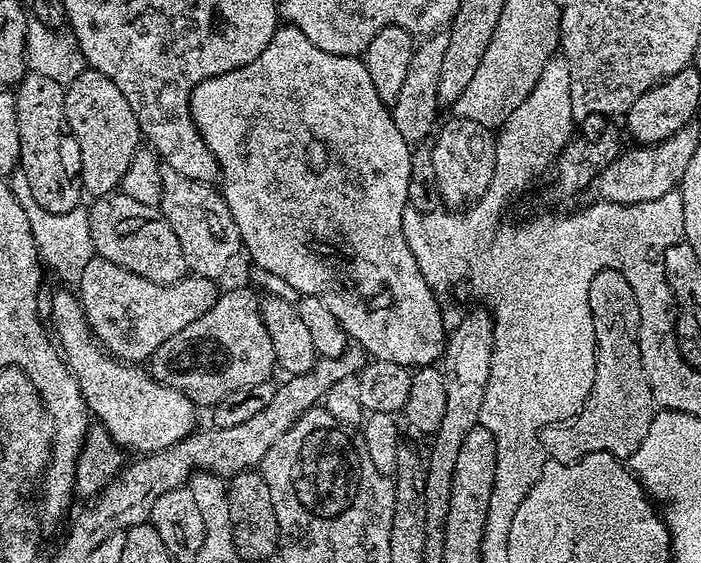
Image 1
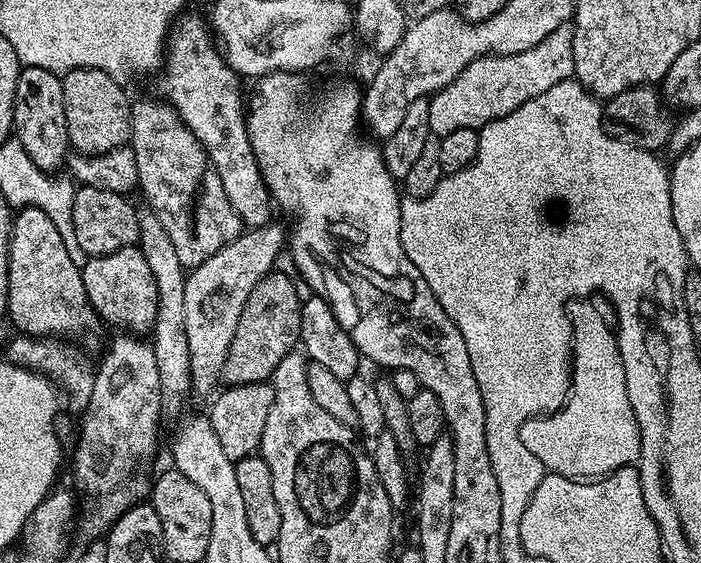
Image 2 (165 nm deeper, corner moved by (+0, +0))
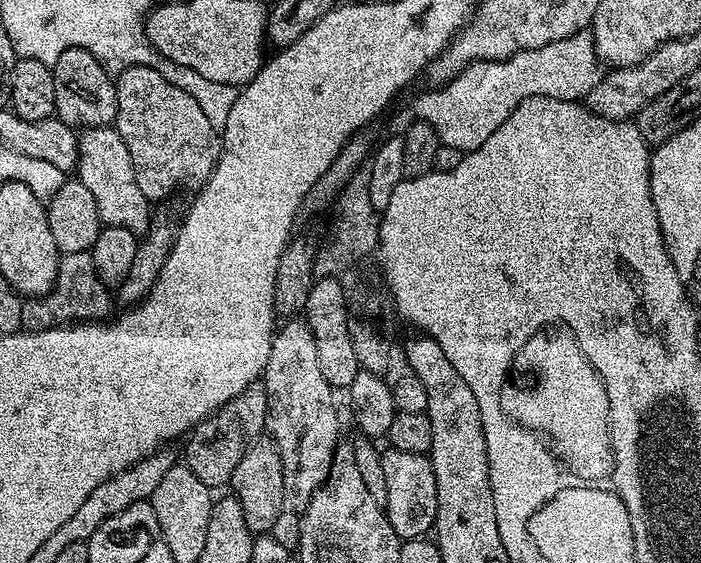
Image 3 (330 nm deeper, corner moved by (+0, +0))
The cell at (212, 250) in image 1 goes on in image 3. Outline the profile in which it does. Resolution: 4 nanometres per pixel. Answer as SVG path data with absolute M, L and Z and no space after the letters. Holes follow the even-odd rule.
M146 64L130 66L115 77L118 110L114 127L130 150L134 178L150 202L164 200L175 188L199 189L208 183L222 151L221 133L210 126L198 102L178 90L158 71Z

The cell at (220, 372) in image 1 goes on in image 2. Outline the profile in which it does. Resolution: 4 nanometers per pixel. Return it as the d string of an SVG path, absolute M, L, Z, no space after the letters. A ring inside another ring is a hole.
M273 270L262 277L258 286L250 290L250 298L246 298L242 318L238 318L238 330L230 342L222 369L225 385L267 381L278 362L282 362L282 358L286 358L286 354L297 347L302 295L296 289L297 281L292 281L286 273L280 271Z

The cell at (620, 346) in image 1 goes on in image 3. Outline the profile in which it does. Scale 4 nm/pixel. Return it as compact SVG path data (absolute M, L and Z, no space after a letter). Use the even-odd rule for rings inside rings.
M560 326L538 331L517 350L514 366L518 370L541 373L535 392L527 394L515 389L505 392L507 405L517 413L517 419L543 428L552 435L557 448L563 453L563 467L581 476L584 479L581 481L607 481L616 467L608 429L606 386L602 386L602 378L594 366L590 366L575 336ZM527 400L530 410L523 406Z

